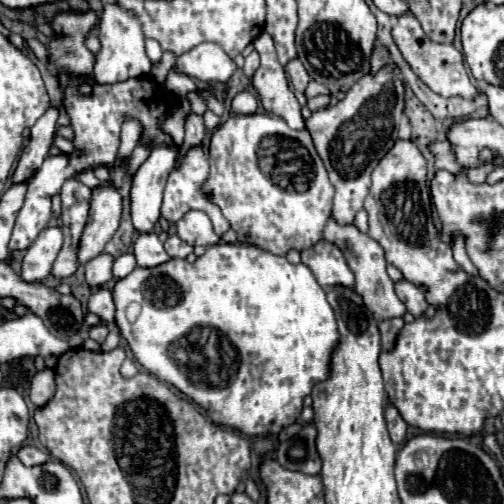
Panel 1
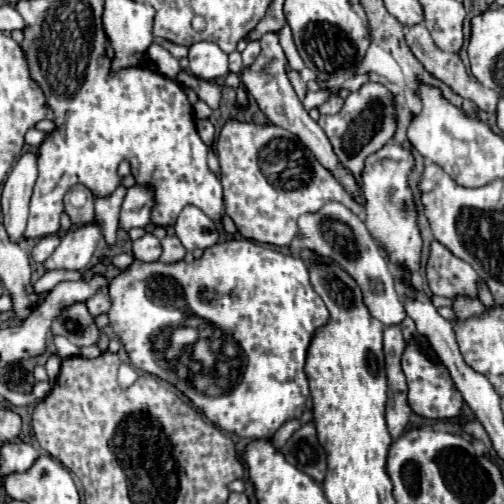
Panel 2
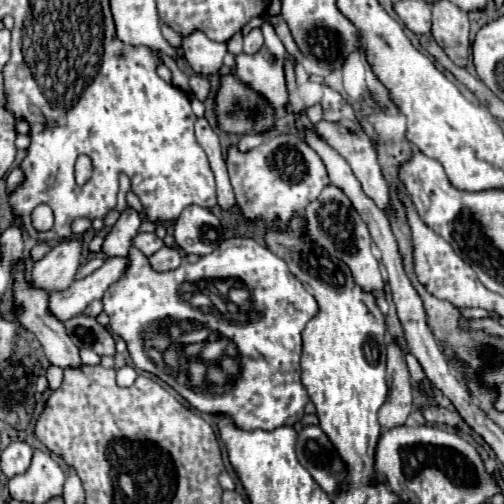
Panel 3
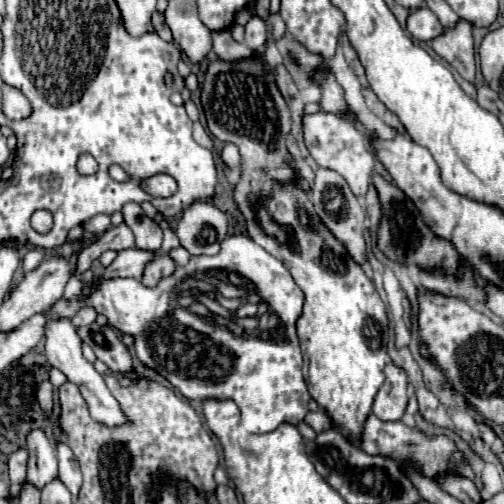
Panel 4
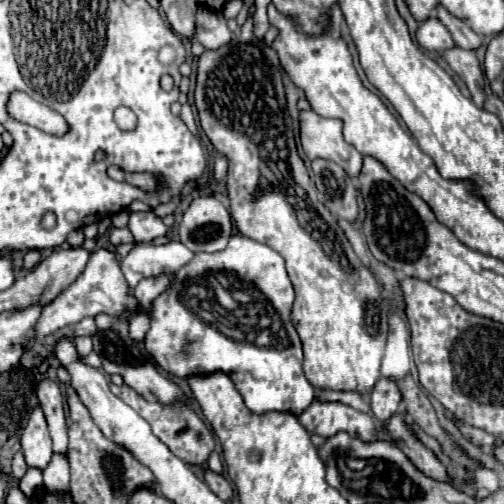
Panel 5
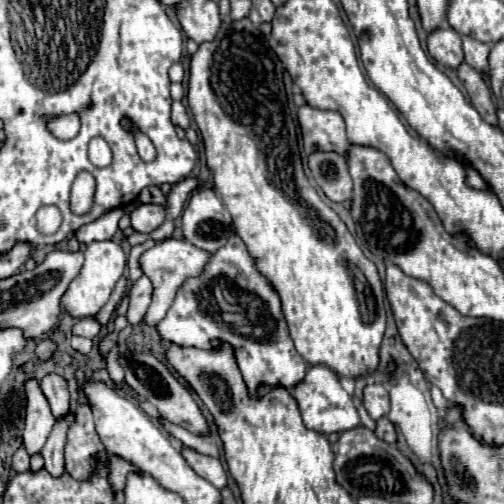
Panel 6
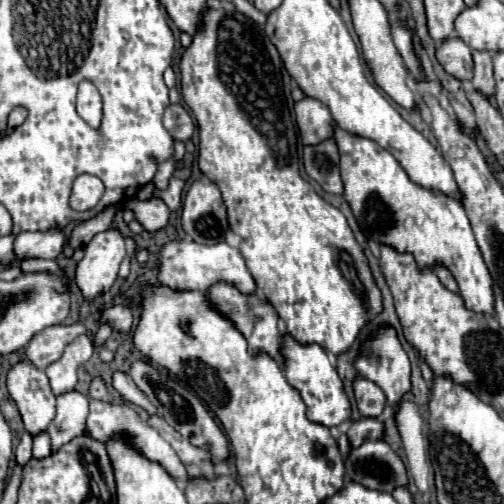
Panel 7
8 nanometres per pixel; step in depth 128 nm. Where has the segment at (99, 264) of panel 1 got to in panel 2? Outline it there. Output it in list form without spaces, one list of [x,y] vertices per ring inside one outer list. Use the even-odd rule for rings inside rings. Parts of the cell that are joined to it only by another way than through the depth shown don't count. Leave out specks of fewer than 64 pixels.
[[[118,186],[114,190],[114,196],[110,198],[96,198],[96,224],[102,228],[102,234],[108,244],[116,242],[116,230],[118,230],[118,214],[124,200],[126,188]]]

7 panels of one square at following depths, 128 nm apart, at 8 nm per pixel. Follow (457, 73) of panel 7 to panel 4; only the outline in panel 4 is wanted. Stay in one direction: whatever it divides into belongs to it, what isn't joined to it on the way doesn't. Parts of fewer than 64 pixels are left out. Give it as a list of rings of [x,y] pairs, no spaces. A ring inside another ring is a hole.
[[[418,8],[408,18],[408,32],[420,42],[428,42],[444,34],[444,26],[440,24],[440,20],[436,20],[436,14],[432,10]]]

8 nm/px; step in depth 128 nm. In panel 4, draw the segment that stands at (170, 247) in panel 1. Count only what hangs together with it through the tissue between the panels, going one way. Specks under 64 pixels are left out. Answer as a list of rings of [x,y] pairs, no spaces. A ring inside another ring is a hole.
[[[158,254],[144,270],[144,276],[142,276],[142,284],[144,286],[156,286],[162,278],[170,276],[174,272],[174,260],[166,254]]]

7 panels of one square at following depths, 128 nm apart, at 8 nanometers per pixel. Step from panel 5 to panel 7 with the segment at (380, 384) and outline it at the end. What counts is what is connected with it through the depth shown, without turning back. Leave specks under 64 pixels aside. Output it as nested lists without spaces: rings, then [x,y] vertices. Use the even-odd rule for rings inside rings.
[[[356,376],[352,382],[352,388],[354,388],[354,398],[356,398],[360,414],[366,418],[378,418],[386,404],[386,396],[382,388],[366,380],[364,376]]]

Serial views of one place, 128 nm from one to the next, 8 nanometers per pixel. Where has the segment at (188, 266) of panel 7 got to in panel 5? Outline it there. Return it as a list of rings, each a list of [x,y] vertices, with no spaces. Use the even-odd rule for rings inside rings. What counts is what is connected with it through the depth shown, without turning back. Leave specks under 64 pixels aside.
[[[170,240],[164,246],[152,246],[142,242],[126,258],[122,258],[120,264],[124,277],[133,290],[142,278],[160,274],[174,276],[192,258],[194,252],[176,240]]]

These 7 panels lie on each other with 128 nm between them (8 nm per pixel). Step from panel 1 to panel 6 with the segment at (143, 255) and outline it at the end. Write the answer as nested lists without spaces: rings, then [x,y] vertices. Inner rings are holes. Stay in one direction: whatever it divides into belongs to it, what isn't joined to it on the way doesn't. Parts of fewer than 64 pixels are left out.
[[[140,204],[138,208],[132,210],[130,218],[132,218],[132,228],[136,232],[152,232],[154,228],[158,228],[164,222],[164,206],[160,204]]]

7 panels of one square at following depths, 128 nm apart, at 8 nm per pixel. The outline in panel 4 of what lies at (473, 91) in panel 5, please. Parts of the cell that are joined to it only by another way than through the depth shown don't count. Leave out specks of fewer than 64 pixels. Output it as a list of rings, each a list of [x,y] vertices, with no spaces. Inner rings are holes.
[[[460,20],[460,24],[456,24],[456,28],[446,30],[442,36],[434,38],[432,48],[450,66],[454,66],[464,80],[474,82],[476,64],[474,64],[472,26],[466,20]]]

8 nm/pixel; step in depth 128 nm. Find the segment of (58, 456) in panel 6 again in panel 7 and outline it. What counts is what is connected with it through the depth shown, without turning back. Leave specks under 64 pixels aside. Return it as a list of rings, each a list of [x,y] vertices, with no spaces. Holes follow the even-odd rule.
[[[76,390],[56,396],[56,416],[48,426],[52,450],[64,446],[68,440],[84,434],[88,416],[88,398]]]

